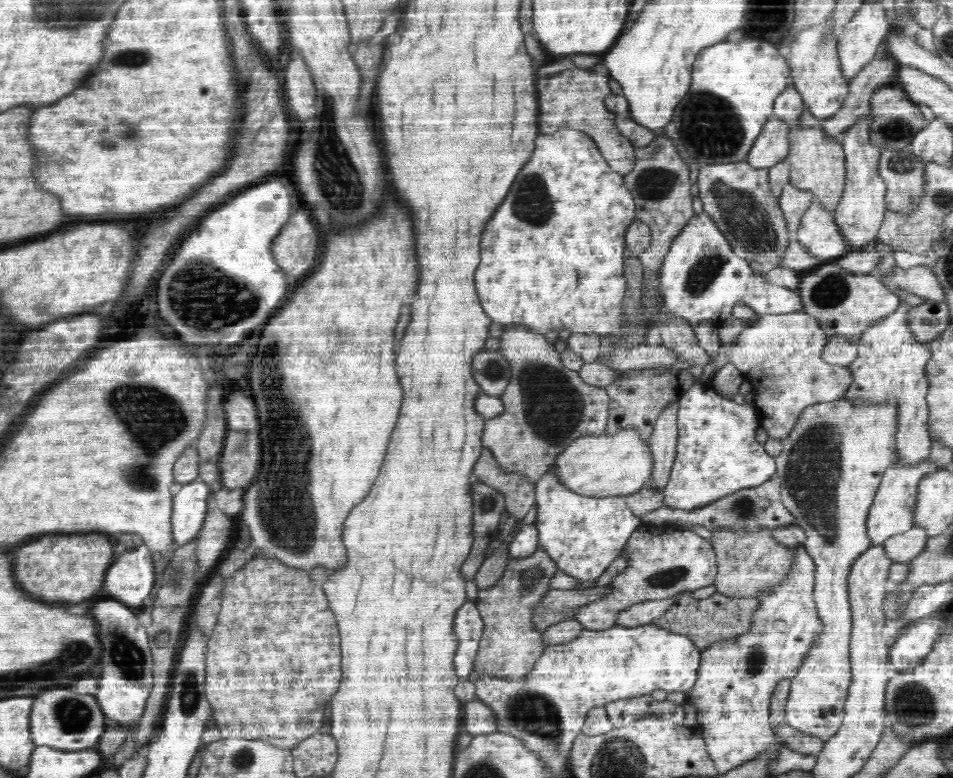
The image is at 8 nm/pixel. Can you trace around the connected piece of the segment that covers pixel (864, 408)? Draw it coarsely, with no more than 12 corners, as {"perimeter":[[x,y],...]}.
{"perimeter":[[899,405],[800,414],[775,457],[820,636],[785,704],[827,741],[852,678],[847,576],[897,461]]}

